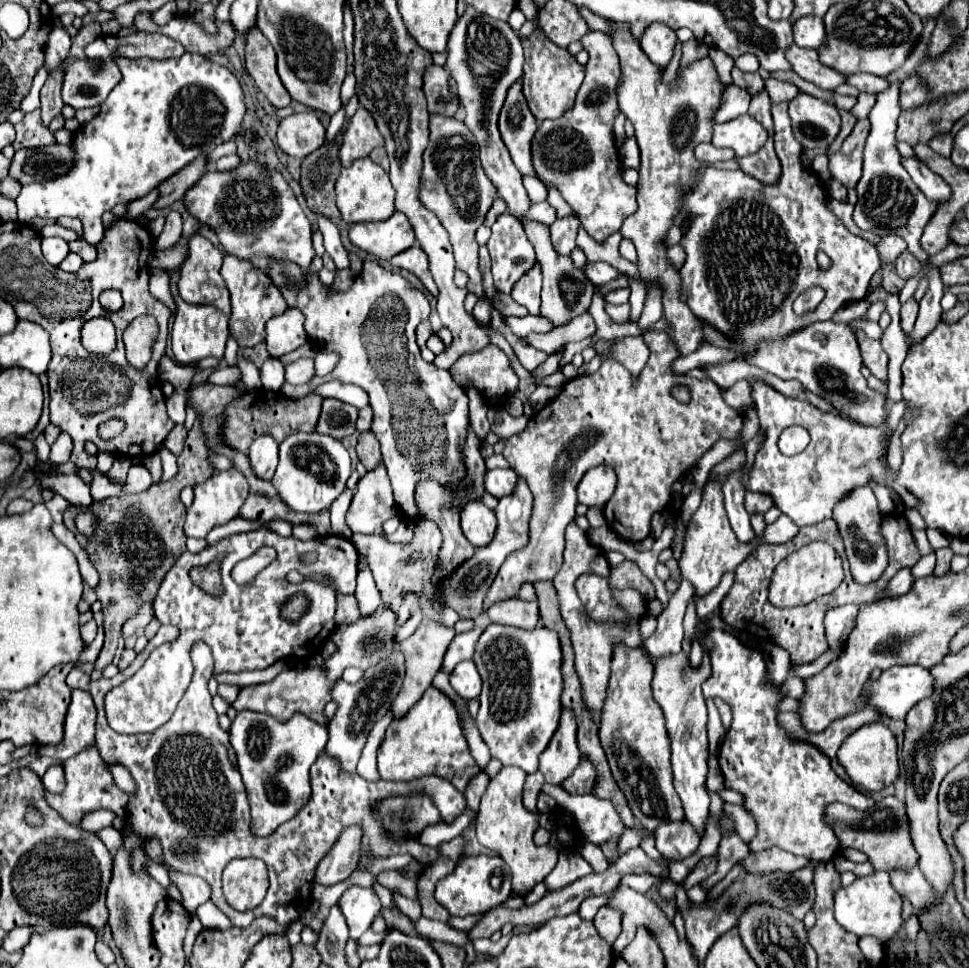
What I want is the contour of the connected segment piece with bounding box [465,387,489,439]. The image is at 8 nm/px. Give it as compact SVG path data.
M473 387L465 389L467 397L469 397L469 409L471 409L471 425L475 429L475 433L479 435L479 439L483 439L489 433L489 421L487 421L487 409L489 405L485 403L485 399L481 399L481 393Z

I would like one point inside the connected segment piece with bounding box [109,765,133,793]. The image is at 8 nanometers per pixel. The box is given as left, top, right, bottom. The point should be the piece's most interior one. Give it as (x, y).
(121, 776)

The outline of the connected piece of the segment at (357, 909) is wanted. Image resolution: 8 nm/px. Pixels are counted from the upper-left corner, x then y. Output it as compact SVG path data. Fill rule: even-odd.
M351 887L339 899L339 909L345 915L349 937L359 939L381 913L381 901L373 889Z

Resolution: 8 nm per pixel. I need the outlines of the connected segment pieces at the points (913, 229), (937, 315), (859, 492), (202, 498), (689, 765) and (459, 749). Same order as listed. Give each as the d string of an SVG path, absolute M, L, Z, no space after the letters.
M893 81L885 93L877 95L877 105L871 109L871 133L867 137L865 155L863 155L863 175L855 187L857 191L857 203L853 211L853 221L859 229L871 231L879 237L885 237L889 233L899 235L909 245L909 251L921 261L921 265L927 265L929 255L921 251L919 239L933 217L937 203L929 201L919 187L909 179L905 169L901 167L901 155L895 149L895 129L897 129L897 117L901 109L897 107L897 95L899 95L901 81Z
M937 267L929 269L927 279L929 279L929 291L919 301L919 317L915 321L913 331L907 335L908 349L913 344L912 341L921 342L941 321L941 311L943 311L941 309L941 297L945 295L945 289L941 287L939 269Z
M855 487L845 499L837 503L833 509L833 517L839 525L839 533L845 541L851 575L859 583L871 583L881 577L887 565L887 549L881 537L881 513L877 507L877 499L869 487Z
M235 469L215 471L209 481L195 487L195 501L187 509L187 521L183 526L185 535L205 539L205 535L213 527L223 525L223 523L231 521L233 517L237 517L239 509L241 509L241 505L245 503L247 497L249 497L249 483L247 483L247 479L245 479L245 475L241 471L235 471Z
M673 655L673 659L659 659L655 667L653 677L653 697L663 709L667 731L671 737L671 763L673 763L673 775L675 775L675 789L683 801L685 817L695 827L695 831L701 835L705 831L705 819L709 809L709 795L705 789L705 777L707 777L707 707L705 699L701 695L701 683L705 681L705 675L709 675L709 659L703 655L703 665L699 669L693 669L689 665L689 659L681 655Z
M429 687L403 717L389 725L379 747L377 769L385 781L413 781L425 775L437 775L451 781L458 791L465 791L469 779L481 771L469 753L455 707L435 687Z

